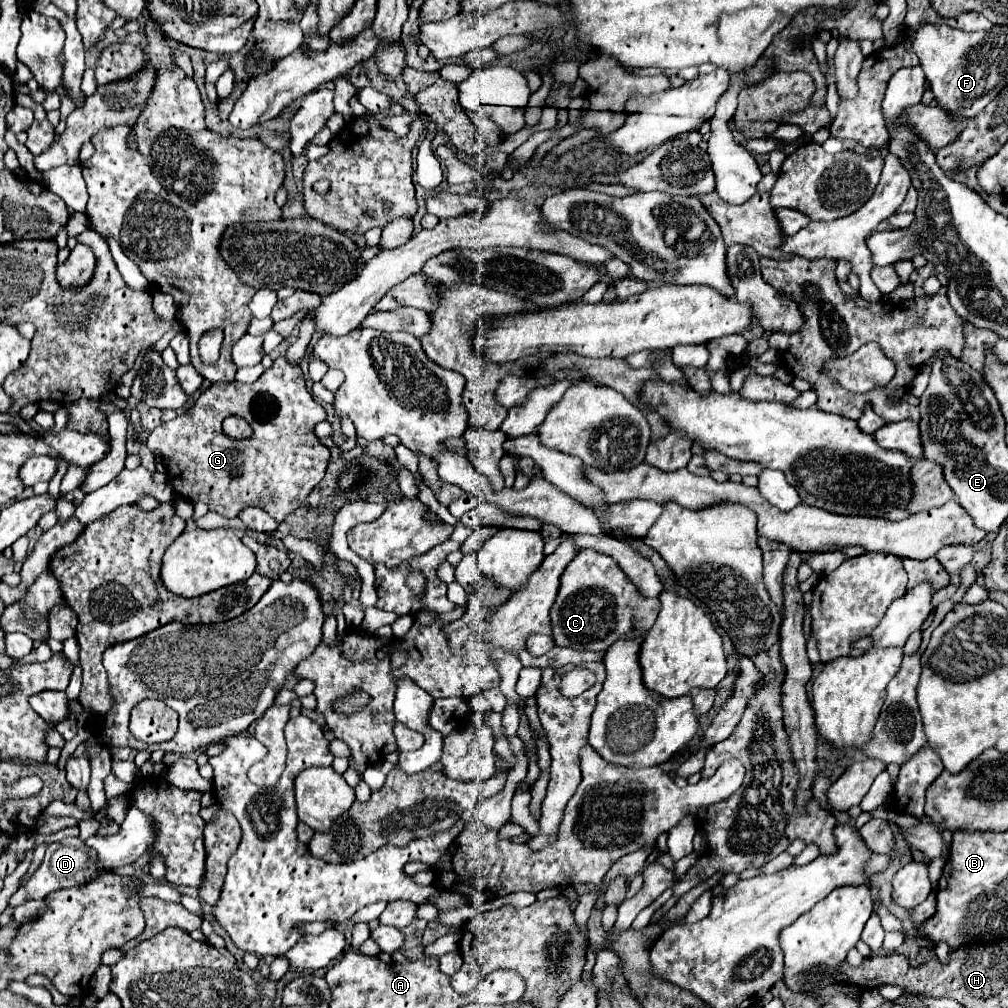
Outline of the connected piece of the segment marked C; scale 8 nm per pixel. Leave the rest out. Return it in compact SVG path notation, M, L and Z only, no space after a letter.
M581 549L561 575L561 589L551 609L553 639L559 647L577 651L605 651L621 635L649 631L659 615L659 599L641 597L635 585L605 587L605 553Z

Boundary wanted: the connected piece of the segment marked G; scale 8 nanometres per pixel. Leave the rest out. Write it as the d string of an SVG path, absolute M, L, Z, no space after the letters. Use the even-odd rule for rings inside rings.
M279 357L273 361L273 367L267 369L255 383L213 383L207 391L199 395L191 409L187 409L173 421L155 427L147 439L147 447L165 461L165 469L169 469L169 475L165 473L165 477L177 497L191 503L203 501L209 505L209 511L215 511L223 517L237 517L237 513L247 505L261 507L277 523L281 523L291 511L295 511L303 503L309 491L325 475L329 449L315 435L315 425L325 417L327 413L321 403L317 403L307 391L301 367L291 365L285 357ZM231 415L243 417L251 425L253 435L249 439L239 441L223 433L221 423Z

